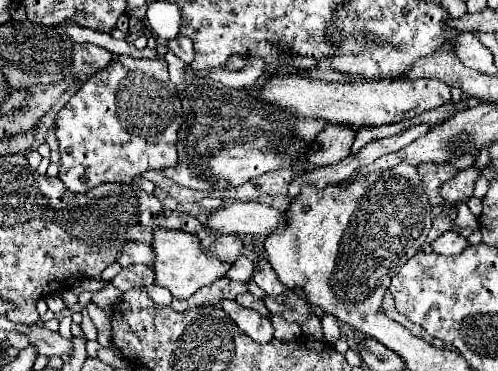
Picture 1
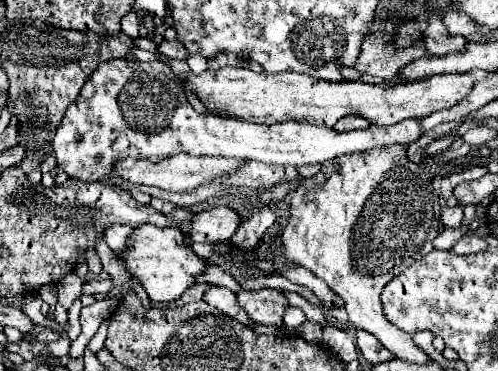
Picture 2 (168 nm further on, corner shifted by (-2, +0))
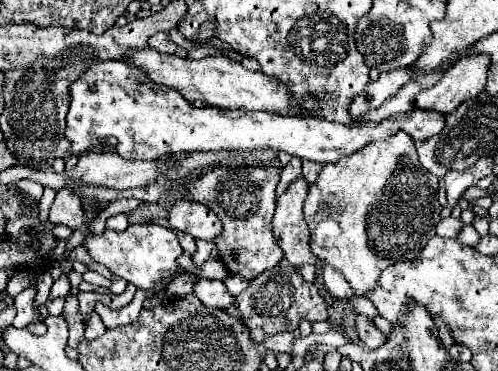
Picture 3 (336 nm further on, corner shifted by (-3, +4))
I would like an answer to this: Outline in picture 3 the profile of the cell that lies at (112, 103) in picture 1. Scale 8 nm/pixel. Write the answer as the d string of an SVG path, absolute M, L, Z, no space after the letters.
M103 61L91 65L87 71L81 73L81 77L71 85L71 105L67 113L67 139L71 141L71 153L83 155L91 151L93 147L101 145L99 139L115 139L113 145L117 155L125 159L141 159L151 161L159 159L161 155L177 155L177 153L191 153L191 151L219 151L219 149L275 149L275 151L287 151L289 155L295 155L299 159L311 159L319 163L333 163L339 161L343 155L351 155L363 145L379 139L387 139L399 129L409 133L415 141L425 141L433 135L439 135L445 127L445 115L439 111L427 111L427 109L413 109L407 113L399 113L397 117L385 119L381 123L365 123L365 125L341 125L331 123L317 117L283 117L273 115L265 111L229 111L219 107L195 107L187 103L177 89L161 87L149 81L145 73L141 73L137 67L131 67L123 61Z

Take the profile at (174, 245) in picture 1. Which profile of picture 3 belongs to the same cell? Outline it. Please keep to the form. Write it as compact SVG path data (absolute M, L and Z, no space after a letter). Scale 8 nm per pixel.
M155 223L129 225L121 233L105 229L101 235L89 235L83 241L83 247L91 255L93 263L105 265L115 277L125 279L127 283L131 283L139 289L151 289L153 285L165 287L169 283L169 277L175 275L175 269L177 269L175 259L183 251L177 241L175 231L169 227L155 225Z

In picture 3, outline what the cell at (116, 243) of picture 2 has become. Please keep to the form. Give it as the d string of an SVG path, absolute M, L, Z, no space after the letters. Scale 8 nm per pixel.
M113 215L113 217L109 217L107 223L105 223L105 227L111 229L111 231L123 231L123 229L127 229L129 227L127 215Z

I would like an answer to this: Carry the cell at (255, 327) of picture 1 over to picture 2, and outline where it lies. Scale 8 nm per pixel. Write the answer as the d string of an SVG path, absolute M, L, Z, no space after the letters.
M212 287L212 289L208 289L206 295L204 295L204 301L210 303L212 307L220 309L222 313L234 317L234 319L240 321L242 325L254 325L254 323L250 321L248 313L238 307L236 295L234 295L230 289L226 289L226 287Z

